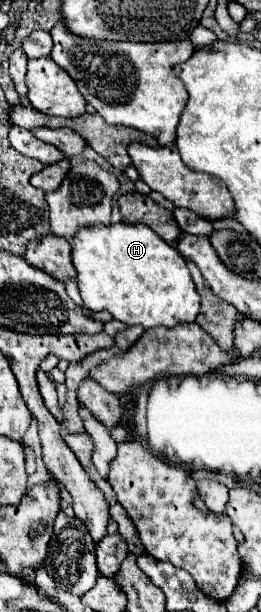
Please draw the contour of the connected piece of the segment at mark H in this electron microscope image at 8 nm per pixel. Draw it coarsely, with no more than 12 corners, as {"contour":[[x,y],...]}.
{"contour":[[149,226],[79,228],[89,310],[145,330],[195,322],[187,262]]}

